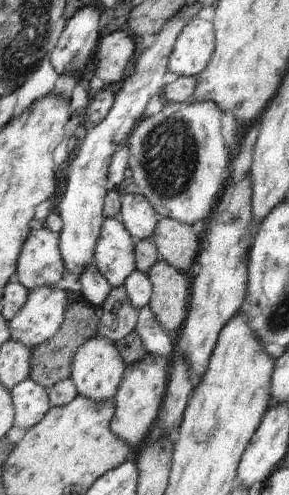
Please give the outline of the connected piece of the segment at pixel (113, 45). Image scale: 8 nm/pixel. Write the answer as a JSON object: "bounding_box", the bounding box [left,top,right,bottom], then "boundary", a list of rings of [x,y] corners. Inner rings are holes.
{"bounding_box":[92,31,137,85],"boundary":[[[125,31],[111,32],[100,40],[97,49],[97,58],[92,68],[92,73],[97,75],[105,85],[111,83],[123,83],[125,69],[129,61],[135,57],[137,45],[133,43],[133,37]]]}

